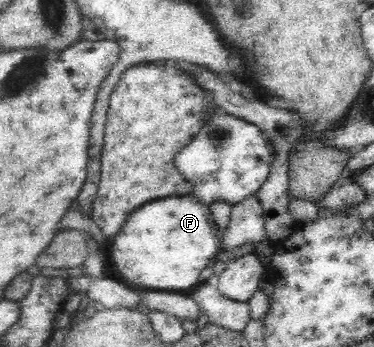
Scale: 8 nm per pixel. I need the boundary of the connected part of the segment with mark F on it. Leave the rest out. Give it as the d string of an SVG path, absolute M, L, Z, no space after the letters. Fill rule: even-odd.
M192 195L164 197L141 205L128 217L122 231L112 237L110 265L133 289L190 292L202 282L200 269L218 252L219 233L206 204Z

